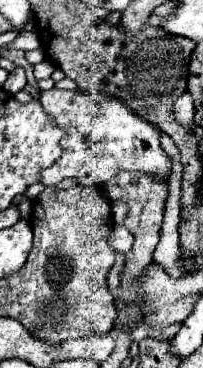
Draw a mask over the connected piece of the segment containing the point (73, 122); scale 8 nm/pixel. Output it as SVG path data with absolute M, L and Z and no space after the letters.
M52 88L42 92L40 104L54 122L66 130L62 156L42 172L42 184L52 186L64 178L76 178L82 186L100 186L118 172L144 172L158 182L168 182L172 158L160 146L162 132L154 124L136 116L122 100L108 94Z

